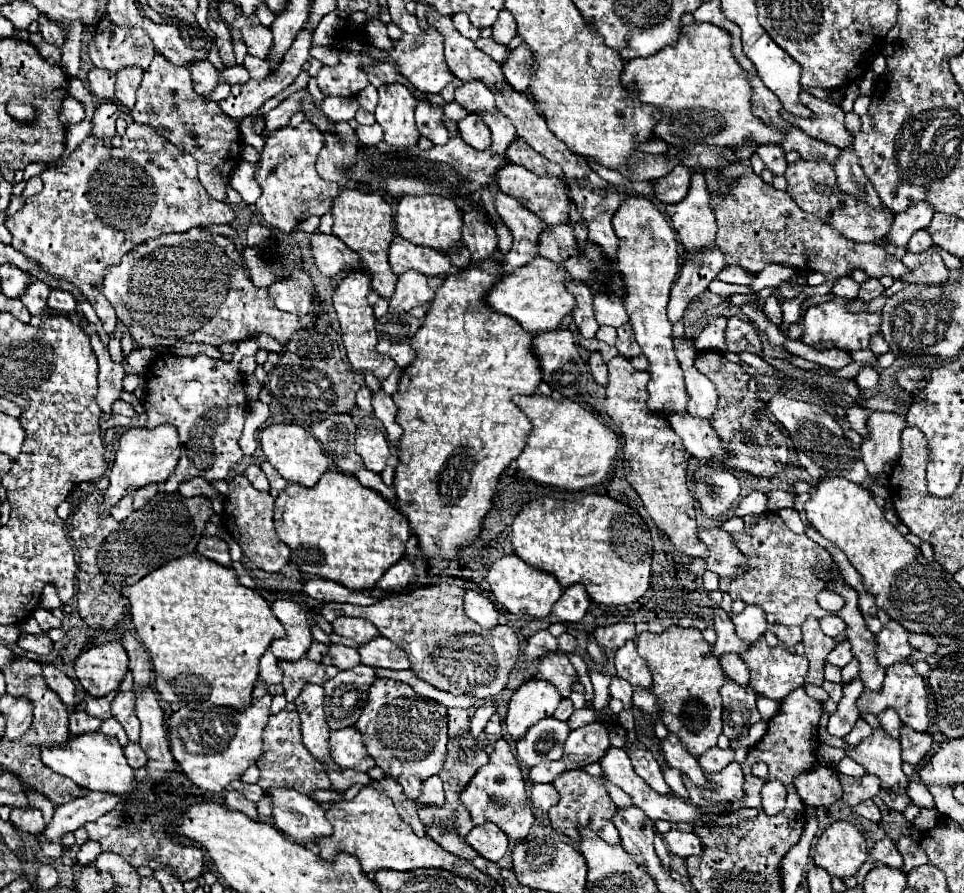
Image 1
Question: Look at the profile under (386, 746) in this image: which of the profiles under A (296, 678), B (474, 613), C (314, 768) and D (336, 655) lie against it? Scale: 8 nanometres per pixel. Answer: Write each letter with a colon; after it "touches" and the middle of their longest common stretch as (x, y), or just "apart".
A: apart
B: apart
C: apart
D: apart

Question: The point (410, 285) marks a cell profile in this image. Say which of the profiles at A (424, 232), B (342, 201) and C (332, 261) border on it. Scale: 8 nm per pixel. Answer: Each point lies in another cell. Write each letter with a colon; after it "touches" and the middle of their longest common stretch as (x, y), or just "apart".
A: apart
B: touches (394, 288)
C: apart

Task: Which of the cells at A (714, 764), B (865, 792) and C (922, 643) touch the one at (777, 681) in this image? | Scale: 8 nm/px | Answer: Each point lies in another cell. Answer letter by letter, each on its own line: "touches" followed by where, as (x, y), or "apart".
A: apart
B: apart
C: apart

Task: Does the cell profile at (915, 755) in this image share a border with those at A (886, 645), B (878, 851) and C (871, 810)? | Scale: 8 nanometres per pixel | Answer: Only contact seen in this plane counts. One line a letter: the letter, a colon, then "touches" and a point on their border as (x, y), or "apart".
A: apart
B: apart
C: apart

